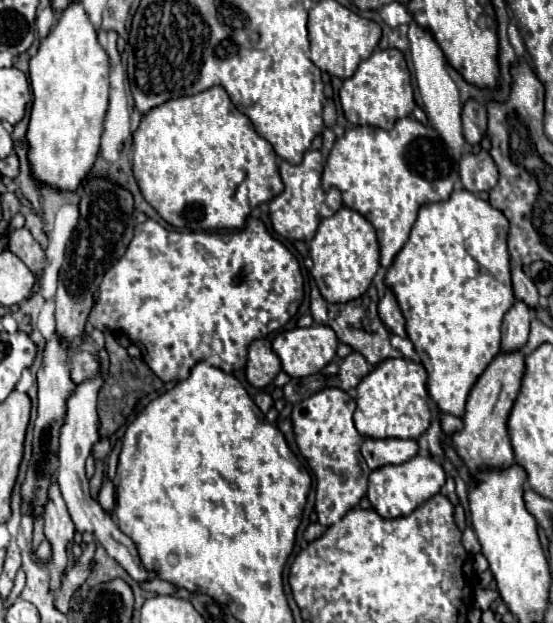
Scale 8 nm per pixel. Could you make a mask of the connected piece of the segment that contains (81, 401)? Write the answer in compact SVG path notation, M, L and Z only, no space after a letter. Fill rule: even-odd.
M96 377L92 381L80 383L74 391L74 395L68 399L66 407L66 421L60 433L60 467L58 467L58 487L60 493L66 501L66 507L70 511L70 517L80 533L90 531L108 551L110 557L114 557L134 581L144 581L144 579L154 579L154 573L146 571L140 563L138 551L128 535L120 531L120 527L104 513L104 509L90 497L90 487L88 487L88 477L86 477L86 457L90 455L94 443L98 441L98 415L96 415L96 395L98 389L102 387L102 377Z

